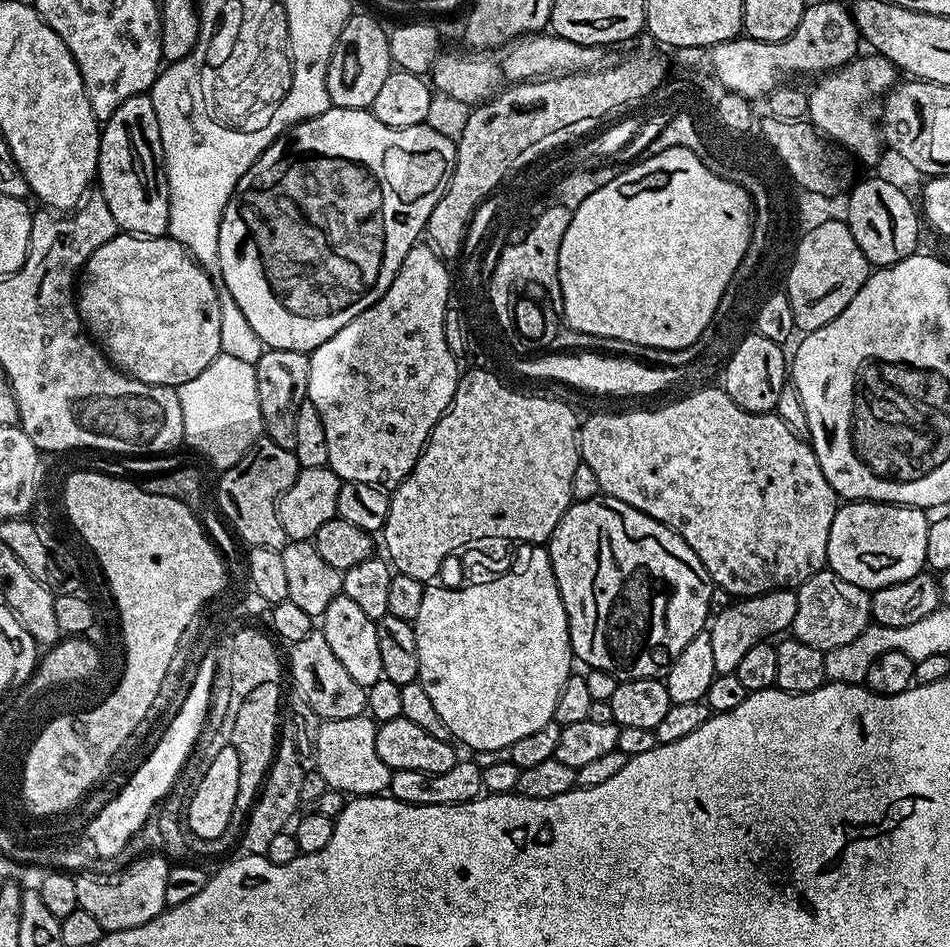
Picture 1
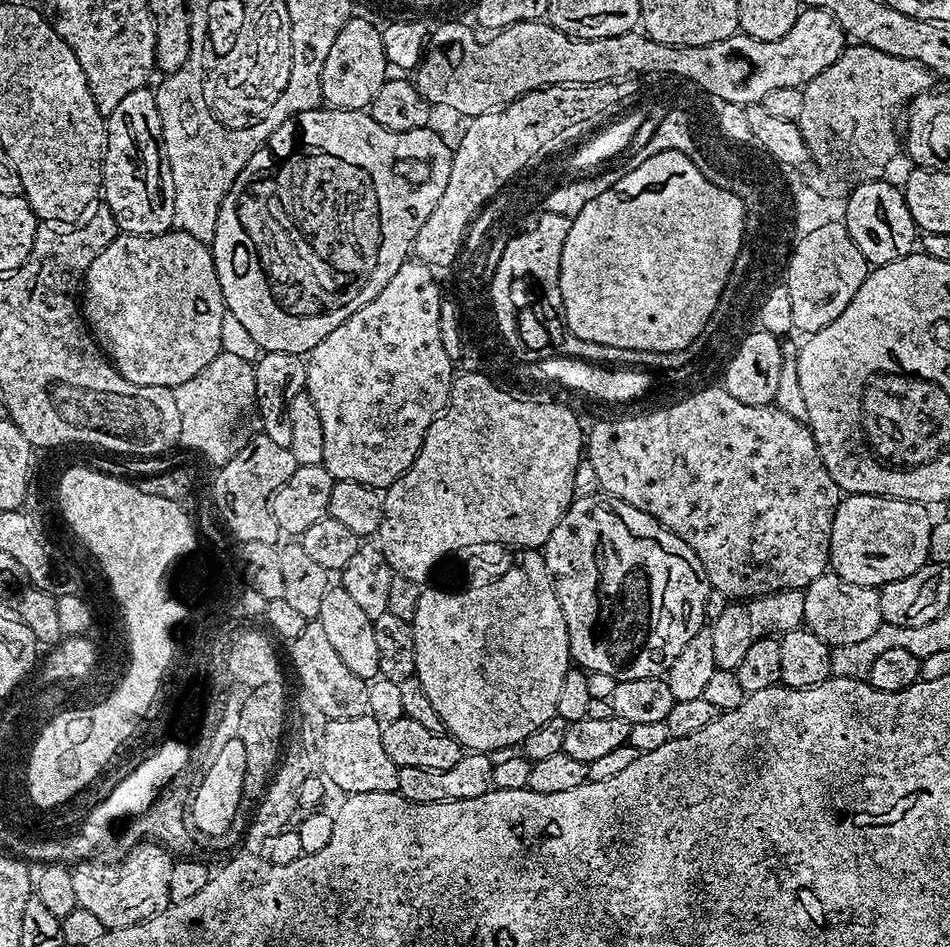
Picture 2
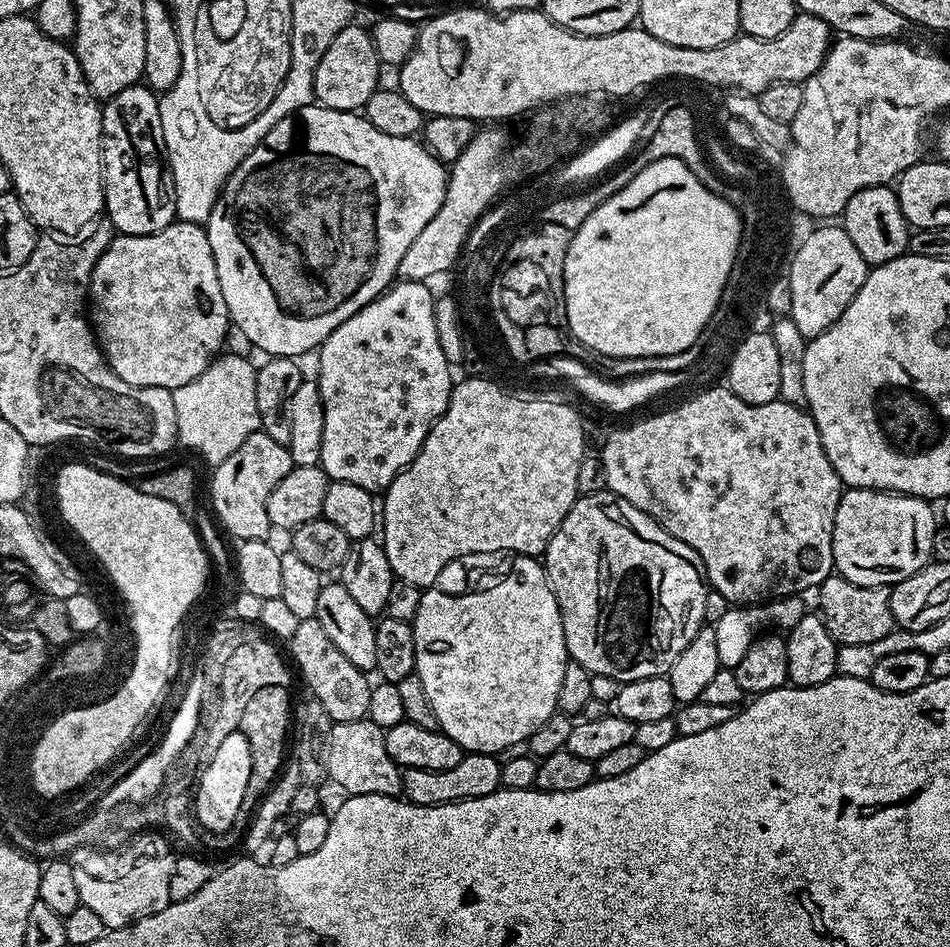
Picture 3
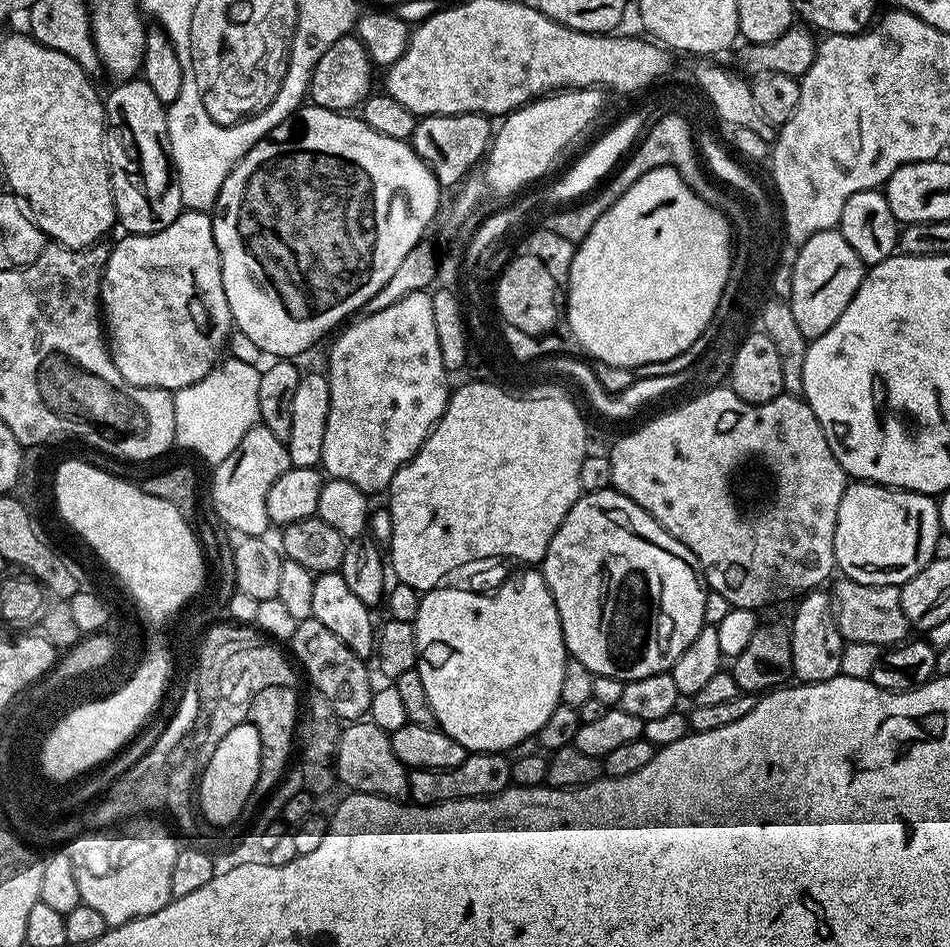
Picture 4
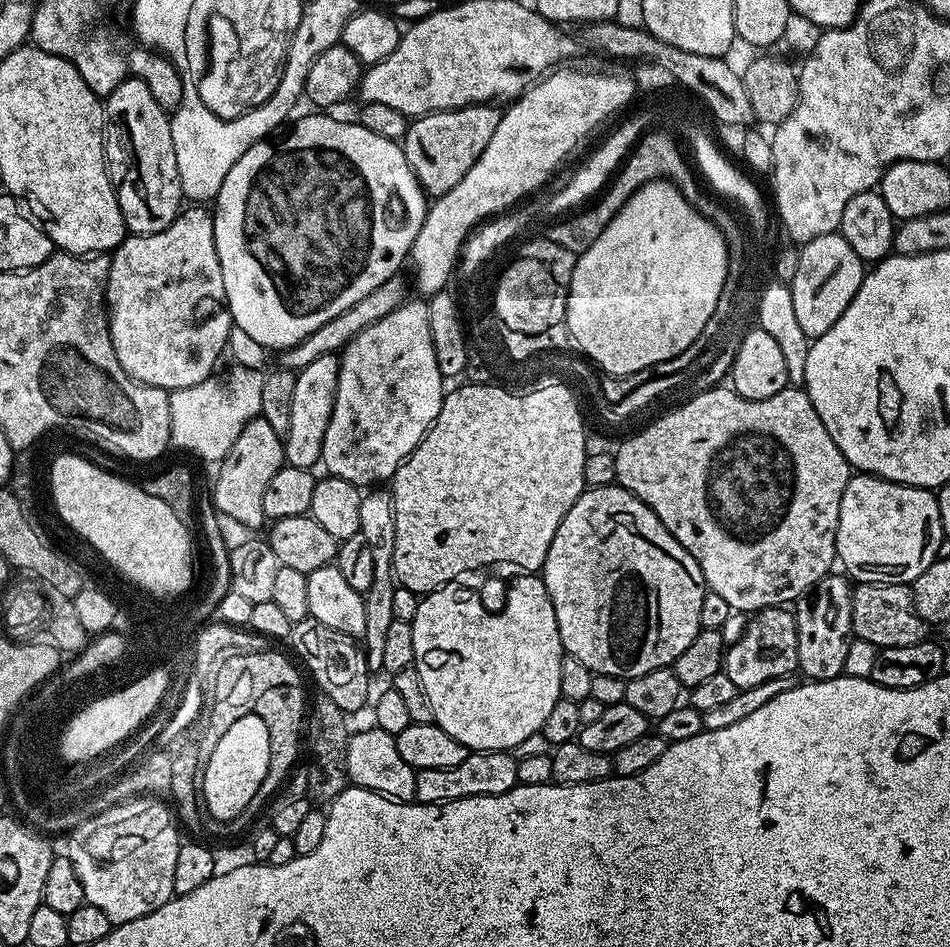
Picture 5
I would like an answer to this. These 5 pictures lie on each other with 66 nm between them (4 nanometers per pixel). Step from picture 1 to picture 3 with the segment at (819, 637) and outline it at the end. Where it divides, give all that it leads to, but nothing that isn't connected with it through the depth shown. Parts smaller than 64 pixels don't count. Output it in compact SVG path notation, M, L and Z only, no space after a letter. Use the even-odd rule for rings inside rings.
M839 574L828 576L816 590L821 620L827 627L837 645L864 645L866 642L878 642L894 630L890 614L889 589L863 588L844 579Z

